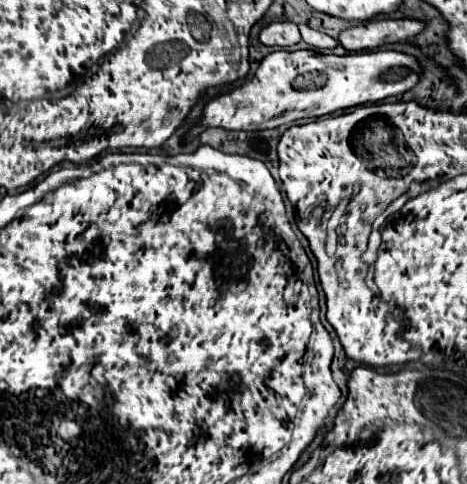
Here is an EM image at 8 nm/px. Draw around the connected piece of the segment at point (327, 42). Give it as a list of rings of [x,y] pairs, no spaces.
[[[302,24],[300,26],[300,34],[302,34],[302,40],[312,46],[312,48],[318,48],[318,50],[324,50],[324,48],[336,48],[338,46],[338,40],[330,38],[328,34],[322,34],[318,30],[312,30],[310,26]]]

